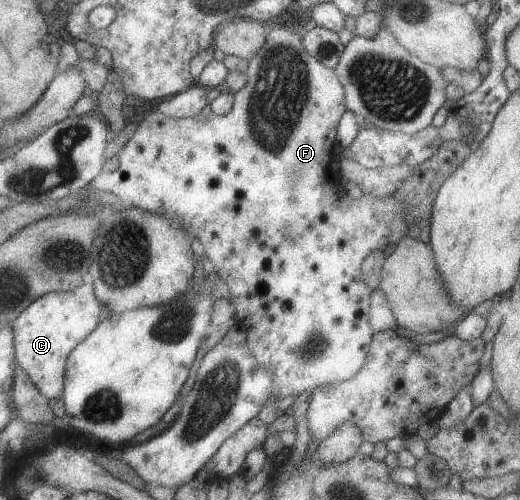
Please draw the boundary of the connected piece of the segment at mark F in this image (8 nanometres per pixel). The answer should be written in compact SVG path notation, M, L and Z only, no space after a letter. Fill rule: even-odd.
M279 24L272 25L266 43L247 61L245 71L247 79L242 90L235 94L235 106L228 115L220 116L214 110L207 108L203 113L194 117L174 118L166 116L158 110L150 113L140 124L134 137L120 155L119 168L114 171L105 171L100 174L92 184L92 189L114 194L124 204L132 204L145 212L162 214L174 222L180 222L191 238L196 238L204 247L206 261L221 275L221 279L227 284L231 294L231 302L237 311L237 323L245 333L245 346L254 354L258 363L274 374L271 397L283 399L284 397L300 395L305 390L312 390L324 384L350 380L362 366L373 330L368 324L369 297L371 290L364 284L360 274L360 264L366 254L372 250L382 250L387 253L389 247L398 244L402 236L407 236L408 226L404 222L406 206L402 198L398 196L362 196L349 199L344 192L344 187L338 179L338 170L328 168L328 162L332 160L330 154L339 153L336 141L336 124L346 111L342 86L332 69L325 68L316 58L312 58L302 48L302 38L296 32L284 30Z

